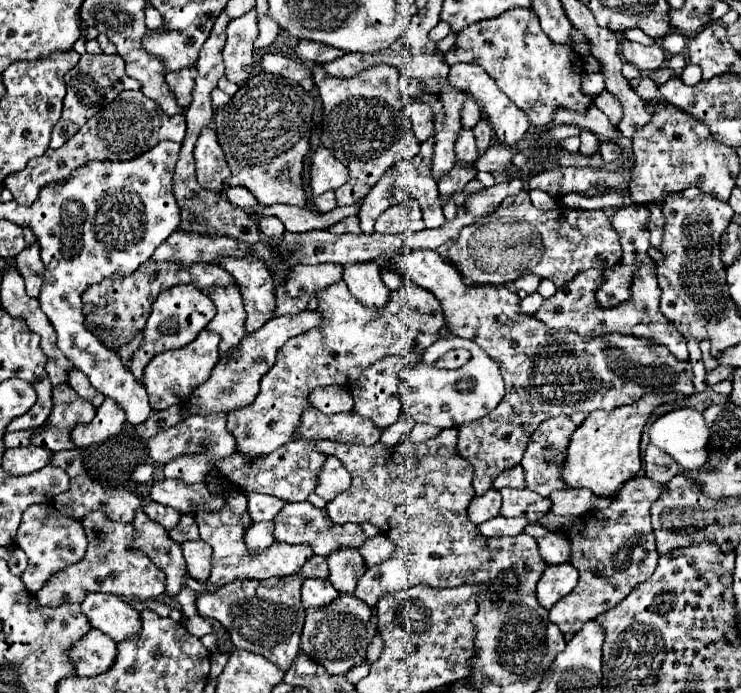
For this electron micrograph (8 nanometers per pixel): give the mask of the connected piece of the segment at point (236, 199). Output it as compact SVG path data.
M226 188L226 198L228 198L228 202L232 202L234 206L244 208L244 210L254 210L258 204L254 194L244 188Z

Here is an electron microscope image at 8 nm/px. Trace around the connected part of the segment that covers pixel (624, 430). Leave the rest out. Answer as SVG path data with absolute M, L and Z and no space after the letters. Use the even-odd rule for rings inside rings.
M644 394L632 406L620 406L620 410L614 410L612 414L604 414L602 410L592 412L570 436L564 466L560 468L560 478L566 482L566 486L568 488L588 488L598 498L614 496L642 468L642 462L640 462L640 436L642 436L642 428L644 428L648 416L652 414L652 410L656 406L660 406L664 402L670 402L676 396L678 394Z

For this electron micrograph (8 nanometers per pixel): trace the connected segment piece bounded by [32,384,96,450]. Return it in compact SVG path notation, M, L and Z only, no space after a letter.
M68 384L54 386L52 402L54 408L48 420L42 424L42 430L34 430L32 440L36 440L36 446L44 446L48 450L70 450L74 448L70 440L72 426L92 422L96 408L92 408L92 404L78 396Z

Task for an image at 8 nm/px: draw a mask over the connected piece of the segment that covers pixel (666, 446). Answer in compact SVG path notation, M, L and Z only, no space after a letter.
M678 408L678 410L672 410L672 412L660 416L650 426L648 436L650 436L650 442L654 446L658 446L660 450L668 452L680 464L680 468L698 470L702 466L706 466L706 462L708 462L706 444L708 444L708 438L710 438L710 430L706 426L702 414L698 410L694 410L694 408Z

